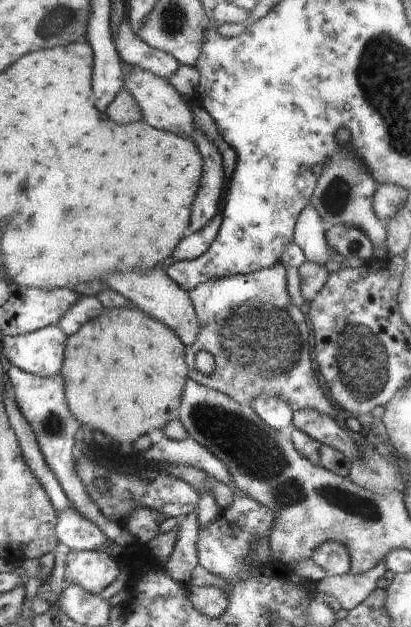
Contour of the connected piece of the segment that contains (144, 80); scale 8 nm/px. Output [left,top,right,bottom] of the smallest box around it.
[123,63,197,139]

